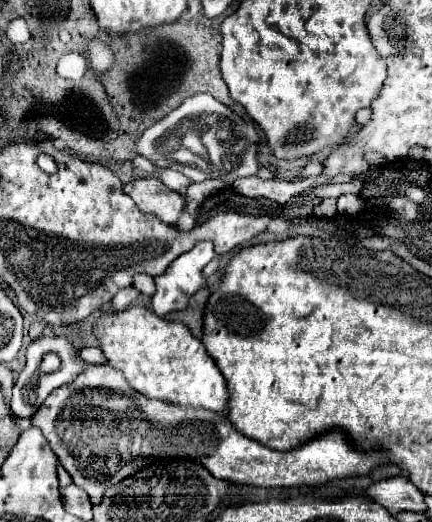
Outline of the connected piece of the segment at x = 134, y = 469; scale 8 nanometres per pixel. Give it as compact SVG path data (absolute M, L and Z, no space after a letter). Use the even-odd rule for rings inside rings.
M88 365L84 371L78 373L78 377L68 383L58 387L34 413L32 425L38 427L44 437L48 439L52 451L56 453L60 465L70 473L74 485L82 487L92 505L98 505L104 497L104 491L110 485L120 483L122 479L138 473L142 467L146 467L146 461L164 461L164 459L192 459L206 467L216 479L224 479L230 483L240 483L240 485L258 485L258 487L314 487L322 485L334 479L344 479L352 475L366 475L370 469L378 467L386 455L382 451L358 451L342 431L326 431L312 441L304 443L298 449L292 451L272 451L266 445L260 445L258 441L238 433L230 421L214 411L208 409L188 409L182 405L172 405L166 401L156 401L148 399L142 393L134 391L122 373L110 365ZM96 461L110 461L110 465L98 465ZM112 461L118 461L118 465L112 465Z

